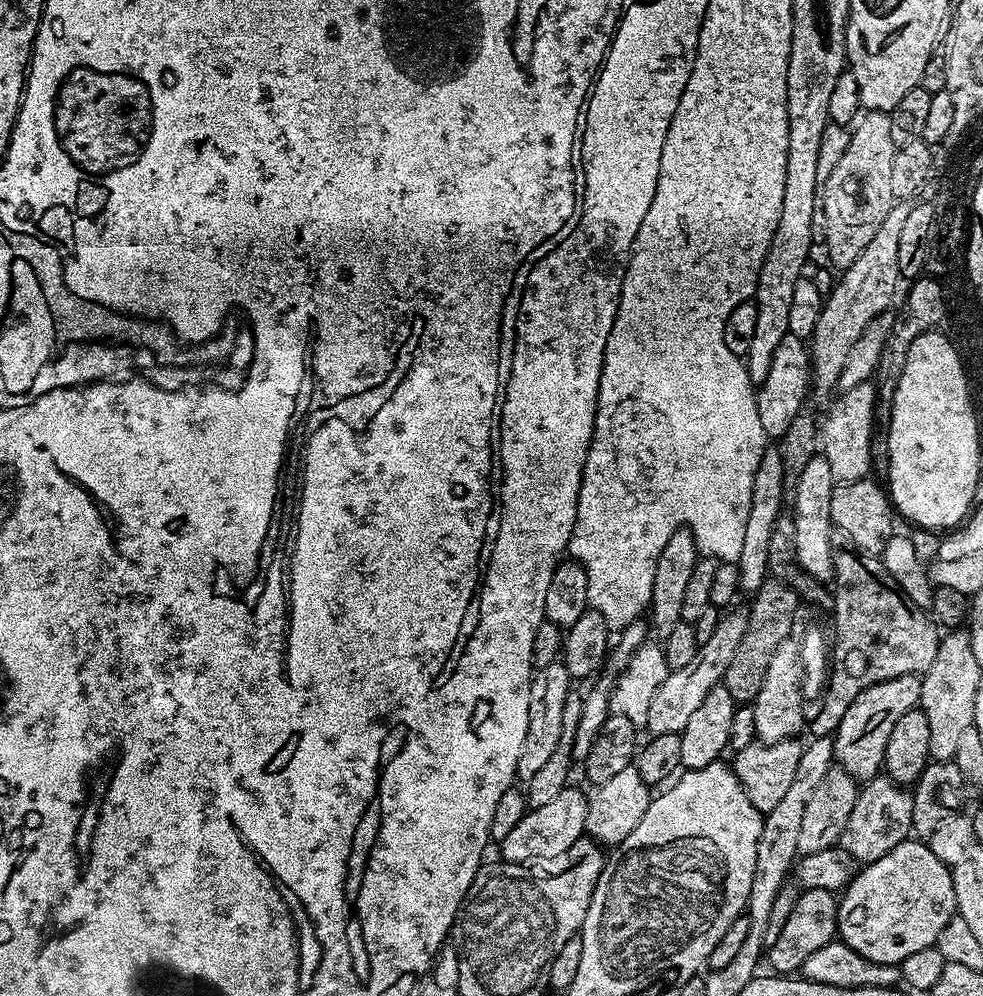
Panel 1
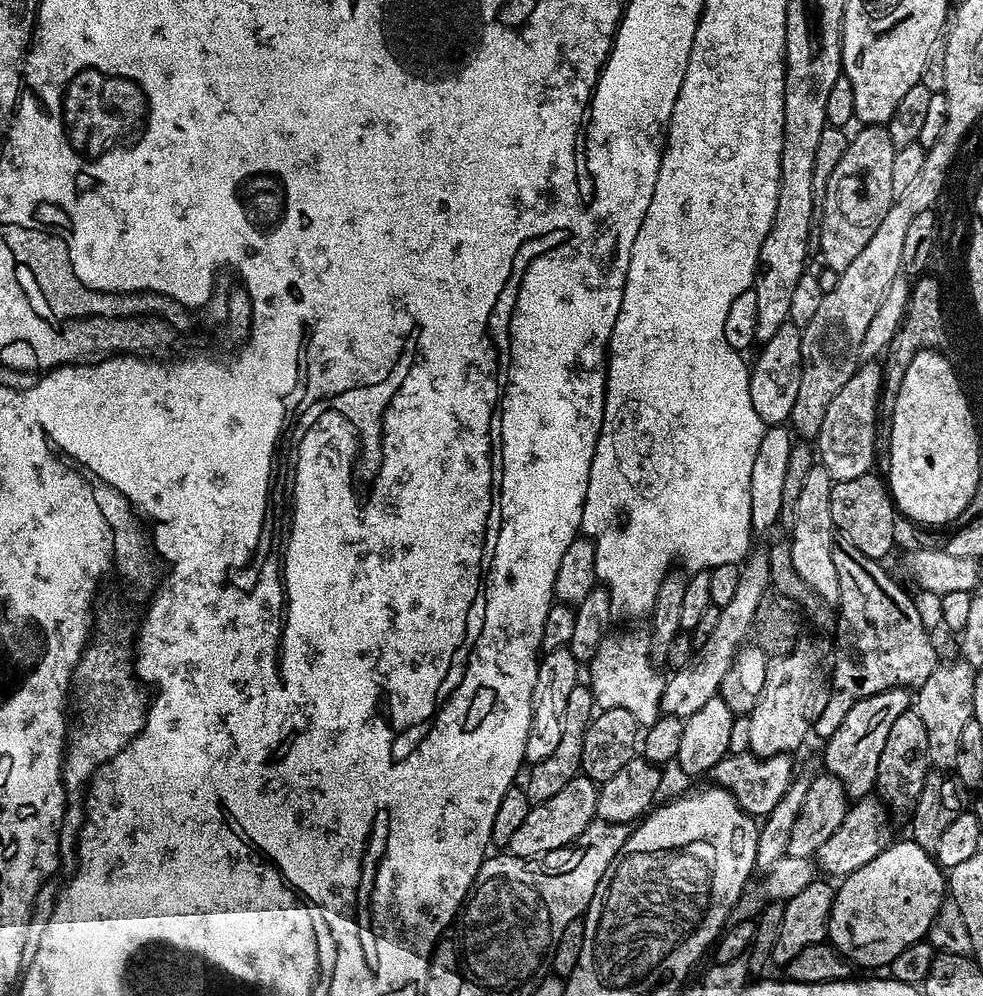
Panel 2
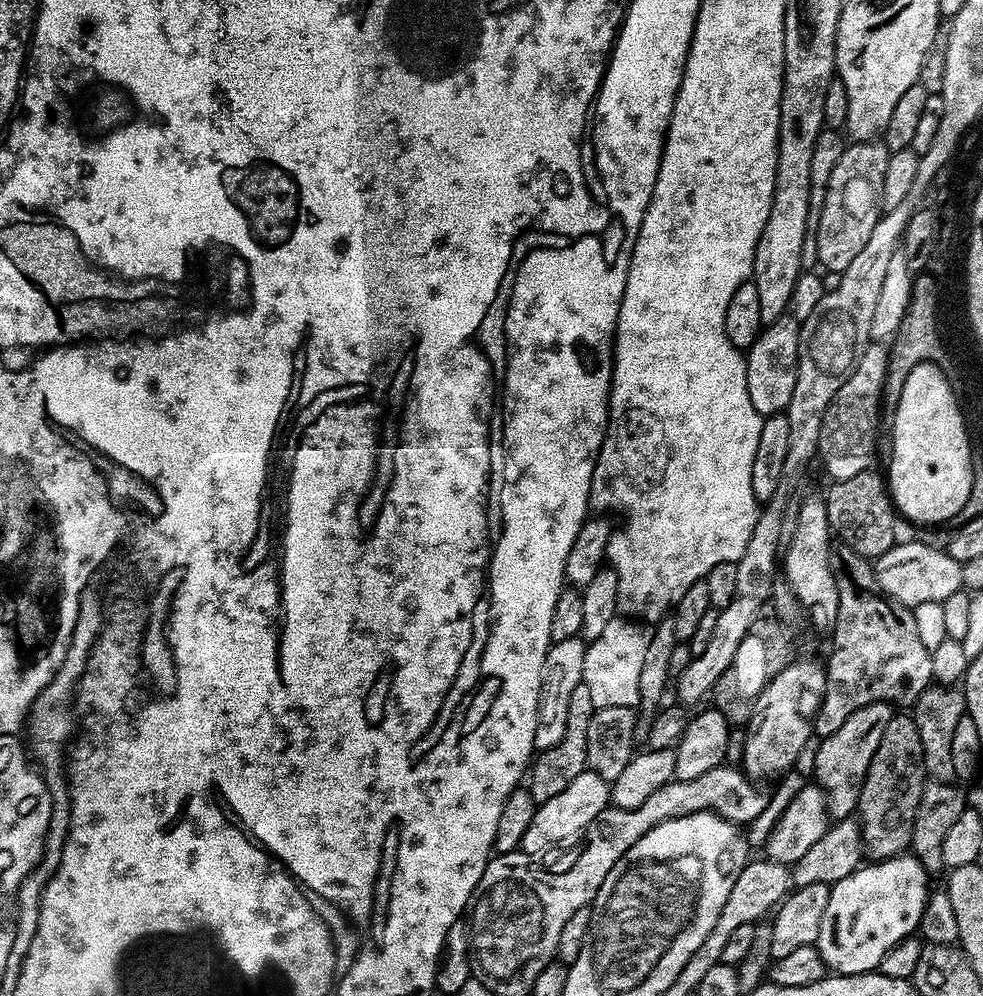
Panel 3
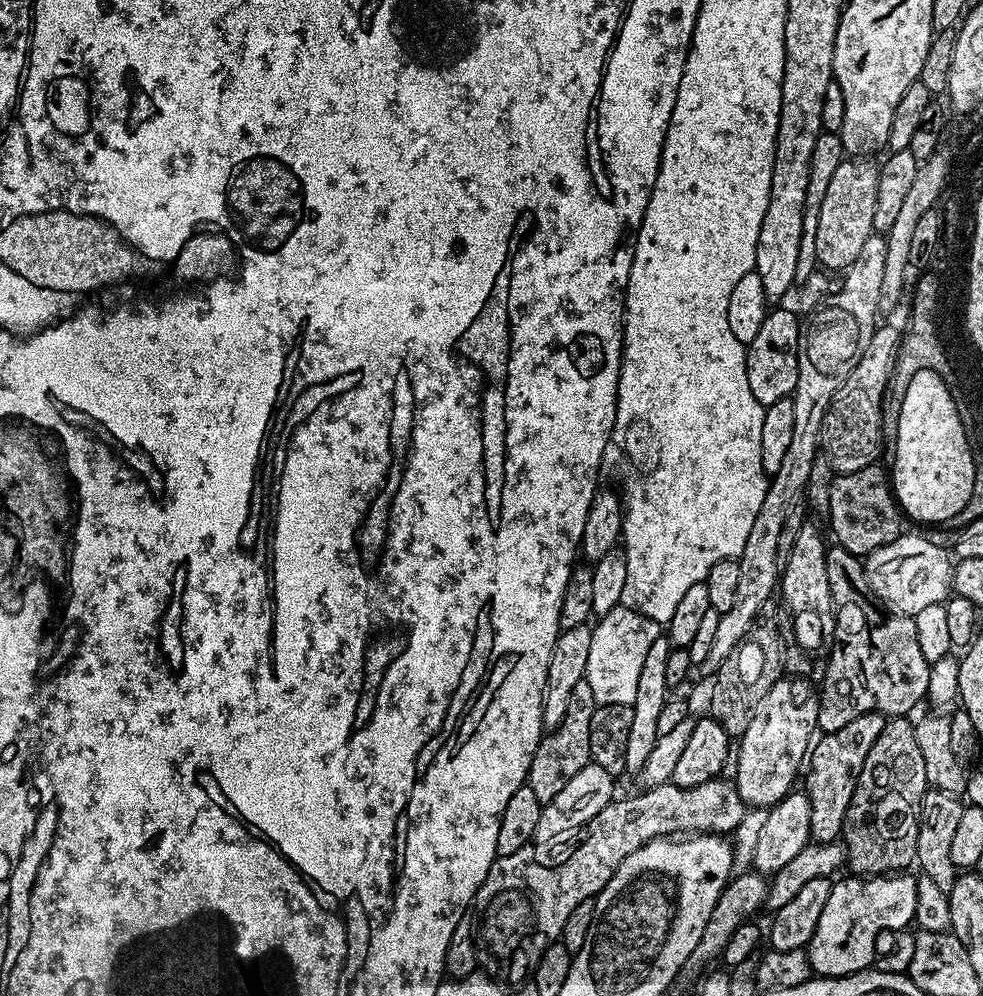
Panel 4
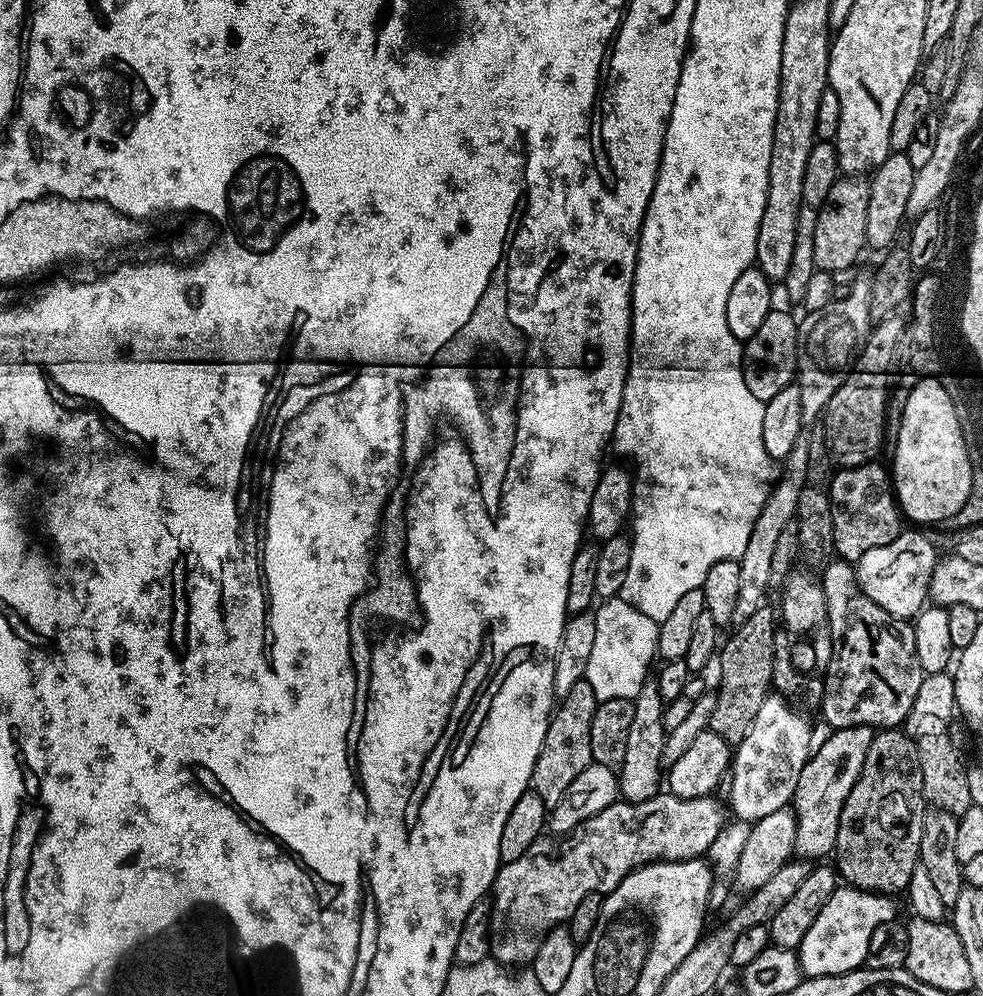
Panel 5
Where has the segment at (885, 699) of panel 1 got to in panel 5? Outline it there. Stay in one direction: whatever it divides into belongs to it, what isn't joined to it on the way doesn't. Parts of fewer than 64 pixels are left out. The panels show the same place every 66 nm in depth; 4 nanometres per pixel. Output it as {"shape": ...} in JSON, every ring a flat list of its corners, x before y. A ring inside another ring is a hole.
{"shape":[[866,726,835,729,821,750,809,756,806,766,802,766,802,774,798,774,798,786,790,805,796,814,797,857,816,862,812,860,833,855,842,806,846,806,846,798,850,798,850,790,854,790,854,782,858,782,858,774,862,770,862,762,866,762,866,750,873,735,873,729]]}

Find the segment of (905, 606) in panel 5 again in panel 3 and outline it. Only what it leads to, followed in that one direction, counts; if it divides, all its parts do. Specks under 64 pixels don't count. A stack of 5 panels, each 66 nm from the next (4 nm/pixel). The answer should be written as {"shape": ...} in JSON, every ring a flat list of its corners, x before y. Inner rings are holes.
{"shape":[[920,540,897,542,886,554,875,557,876,580,880,589,898,602,913,606,920,602,944,603,950,594,965,587,964,570,960,563,943,547,935,548,932,544,923,544]]}

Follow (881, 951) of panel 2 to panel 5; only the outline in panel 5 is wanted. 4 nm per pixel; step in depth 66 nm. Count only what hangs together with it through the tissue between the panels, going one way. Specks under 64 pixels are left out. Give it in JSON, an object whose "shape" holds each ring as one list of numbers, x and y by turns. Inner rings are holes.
{"shape":[[840,886,818,910,814,926,806,930,798,955,800,970,805,977,841,976,861,967,867,961,870,950,870,934,878,930,880,924,891,924,897,919,896,904,891,895,879,892,864,892,860,888]]}

